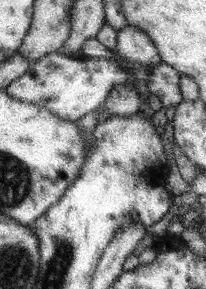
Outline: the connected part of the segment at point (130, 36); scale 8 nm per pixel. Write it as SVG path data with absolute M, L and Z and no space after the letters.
M133 26L117 31L117 47L114 52L136 66L153 66L160 64L158 48L152 39Z

